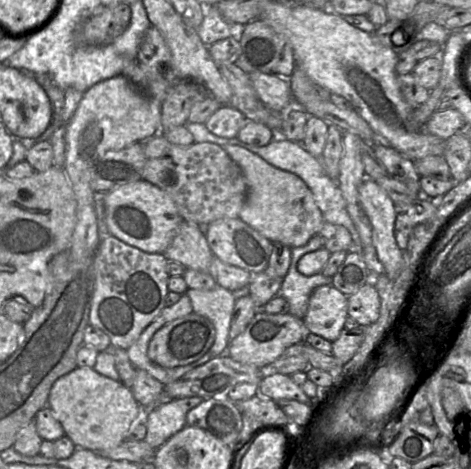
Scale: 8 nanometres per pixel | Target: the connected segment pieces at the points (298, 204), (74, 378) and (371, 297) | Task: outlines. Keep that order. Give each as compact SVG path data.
M238 145L221 146L240 167L247 185L247 197L239 218L271 242L280 242L290 248L305 245L314 235L319 234L325 220L314 196L306 183L296 174L277 168L262 157Z
M77 367L56 380L48 396L47 407L62 425L65 436L77 448L92 451L112 449L127 440L130 430L143 416L143 409L130 388L91 367Z
M367 283L355 294L348 296L348 316L367 327L380 317L381 300L374 285Z

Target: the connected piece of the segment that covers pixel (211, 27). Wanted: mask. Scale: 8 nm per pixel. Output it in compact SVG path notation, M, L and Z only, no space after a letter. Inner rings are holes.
M205 6L206 11L197 33L206 46L229 37L240 39L245 25L226 21L215 6Z

